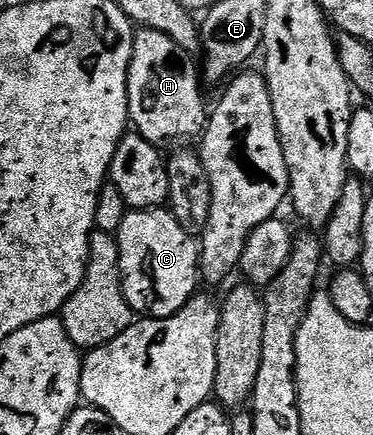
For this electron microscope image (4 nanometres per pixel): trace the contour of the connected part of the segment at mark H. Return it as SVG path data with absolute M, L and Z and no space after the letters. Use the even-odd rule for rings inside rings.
M141 29L134 34L129 62L129 117L136 134L164 145L172 139L196 140L204 132L207 107L205 111L205 99L201 96L203 79L193 59L190 52L163 33Z

